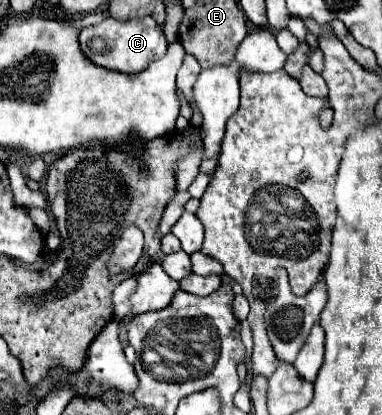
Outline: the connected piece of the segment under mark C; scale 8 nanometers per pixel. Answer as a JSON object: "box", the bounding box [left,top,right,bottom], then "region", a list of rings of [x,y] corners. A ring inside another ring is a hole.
{"box":[79,17,167,75],"region":[[[109,17],[101,21],[99,25],[85,27],[79,33],[79,45],[91,63],[103,69],[113,69],[113,71],[127,73],[127,75],[141,73],[143,69],[147,69],[151,61],[163,57],[167,49],[163,29],[159,23],[155,23],[153,17],[141,17],[141,19],[129,19],[129,21],[117,21]]]}

